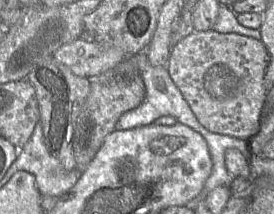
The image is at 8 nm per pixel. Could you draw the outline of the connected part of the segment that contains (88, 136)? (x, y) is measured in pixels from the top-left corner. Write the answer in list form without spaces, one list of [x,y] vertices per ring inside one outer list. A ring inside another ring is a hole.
[[[128,58],[116,67],[90,79],[90,92],[74,122],[72,149],[76,169],[83,172],[92,161],[105,138],[115,130],[118,119],[138,107],[145,99],[145,85],[135,61]]]

